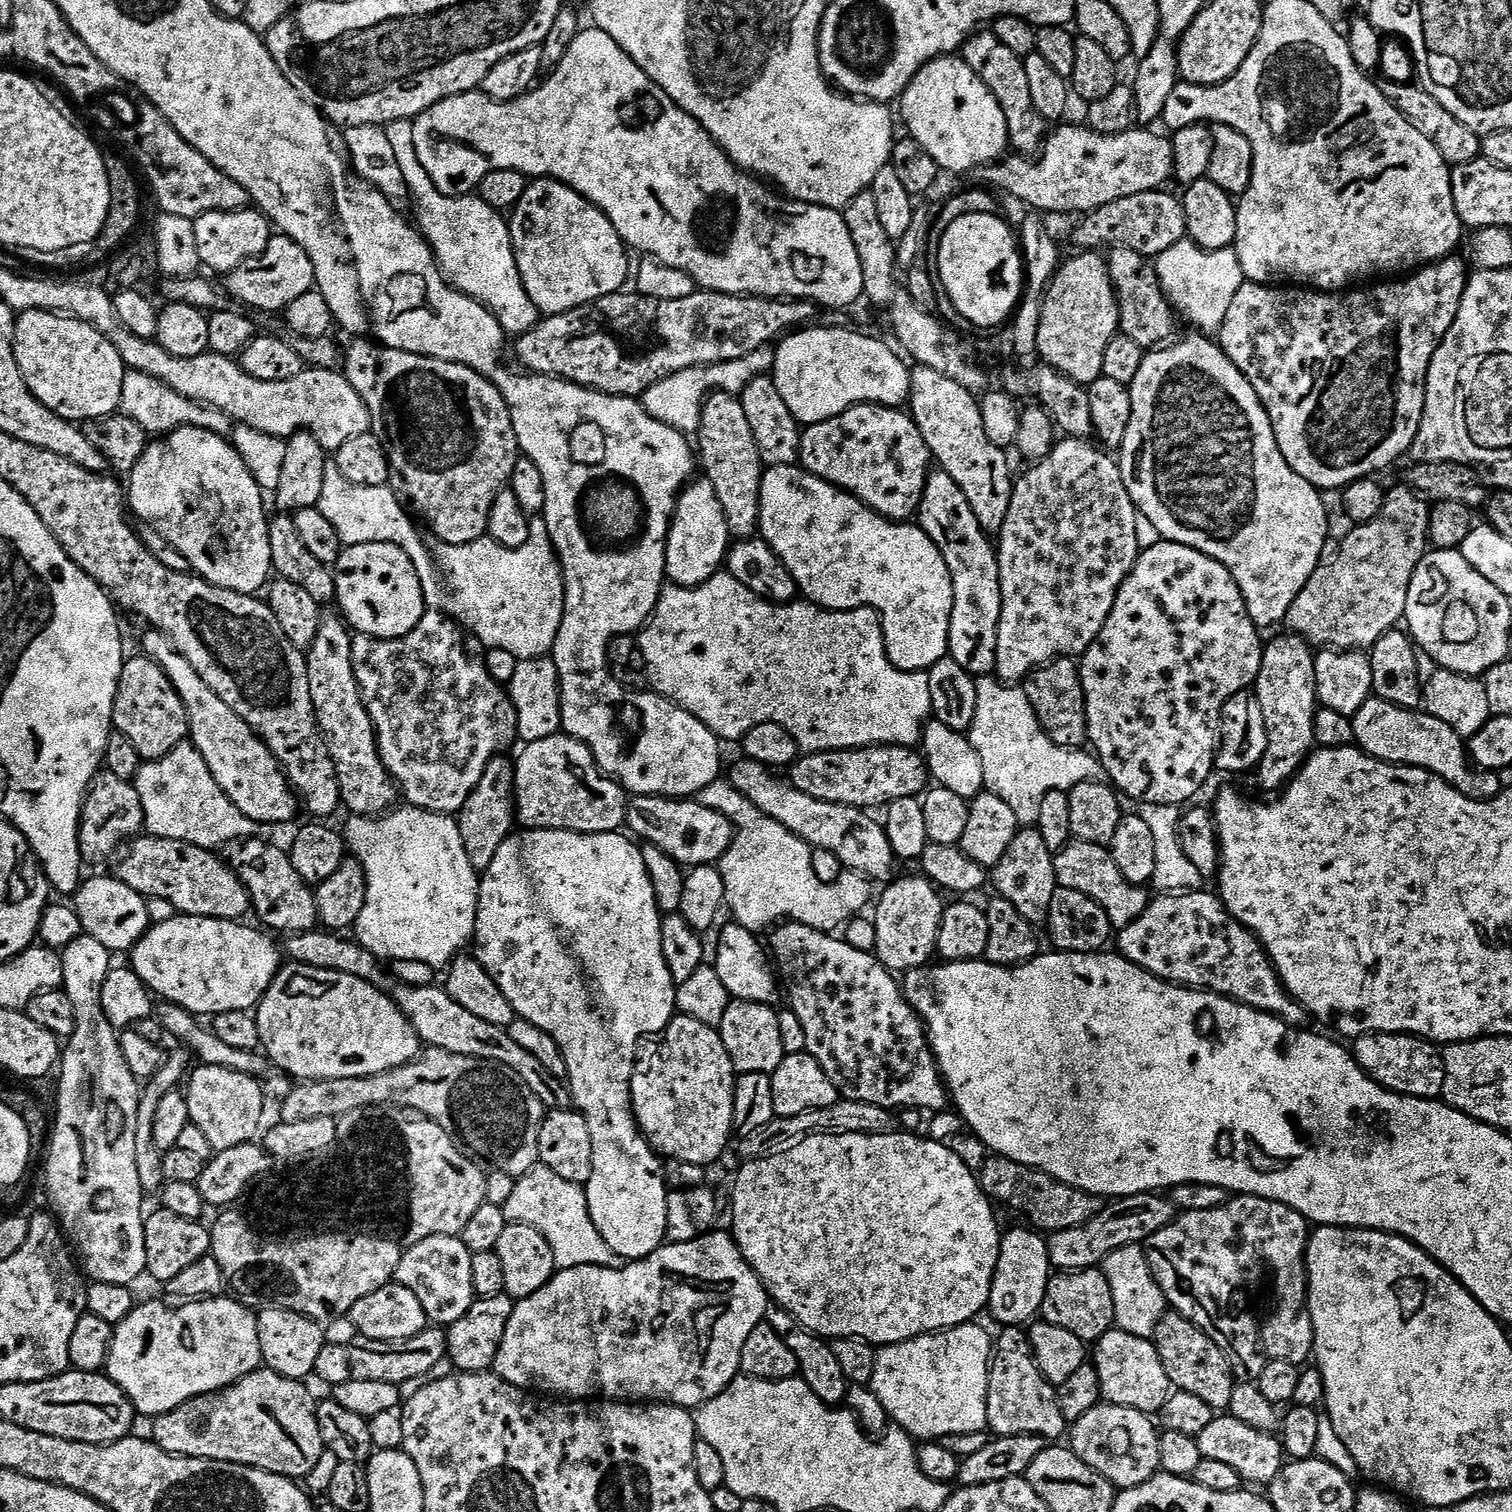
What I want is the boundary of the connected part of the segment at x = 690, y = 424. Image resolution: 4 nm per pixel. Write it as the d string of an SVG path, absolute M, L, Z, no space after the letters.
M762 347L745 357L724 360L720 364L708 364L704 368L682 368L678 372L661 375L655 384L642 394L642 403L647 412L658 422L685 434L696 434L700 430L700 419L706 397L714 392L725 392L739 397L751 380L771 373L776 357L771 347Z

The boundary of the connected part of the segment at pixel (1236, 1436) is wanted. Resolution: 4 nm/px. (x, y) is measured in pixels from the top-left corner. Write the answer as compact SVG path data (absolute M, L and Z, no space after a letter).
M1229 1414L1213 1415L1210 1426L1196 1436L1198 1450L1202 1450L1205 1459L1213 1459L1230 1466L1240 1475L1241 1481L1267 1486L1284 1469L1286 1453L1284 1445L1275 1435L1263 1433L1253 1426L1246 1425Z

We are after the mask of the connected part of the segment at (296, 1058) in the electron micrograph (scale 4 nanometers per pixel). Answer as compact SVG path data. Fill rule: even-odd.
M285 963L254 1015L267 1059L300 1082L382 1074L410 1063L422 1051L419 1034L388 995L362 978L334 970Z

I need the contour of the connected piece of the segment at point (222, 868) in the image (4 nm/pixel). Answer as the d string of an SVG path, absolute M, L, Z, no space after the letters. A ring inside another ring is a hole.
M141 834L131 841L130 847L123 853L123 856L124 861L120 864L118 878L122 882L126 882L126 886L130 886L130 890L134 890L139 896L148 900L166 898L166 902L175 906L177 913L200 915L202 918L240 922L245 919L244 915L249 915L252 899L246 890L246 886L242 886L242 882L231 863L227 859L219 860L218 857L220 856L215 851L200 849L190 842Z

